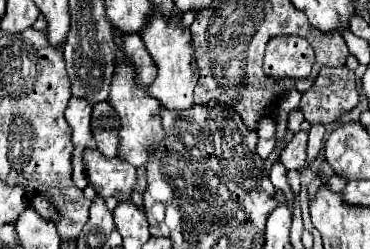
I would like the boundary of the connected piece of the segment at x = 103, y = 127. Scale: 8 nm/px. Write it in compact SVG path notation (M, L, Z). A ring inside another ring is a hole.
M98 103L92 109L92 135L96 141L96 149L106 157L112 159L118 153L118 115L110 103Z

